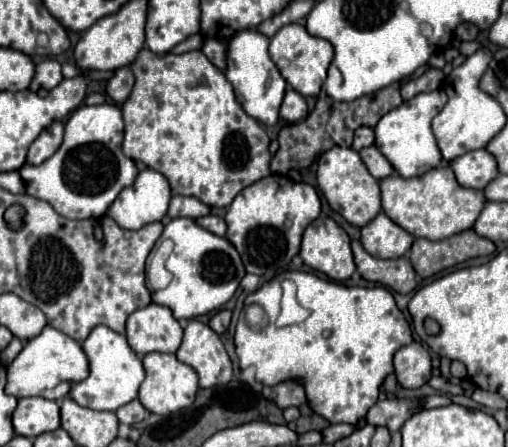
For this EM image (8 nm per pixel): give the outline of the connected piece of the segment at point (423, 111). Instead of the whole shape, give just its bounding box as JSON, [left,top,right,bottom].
[374,89,448,177]

